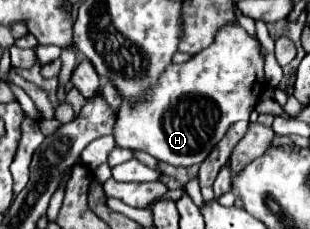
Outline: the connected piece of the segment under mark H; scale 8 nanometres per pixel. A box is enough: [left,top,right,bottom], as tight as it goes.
[113,23,265,167]

